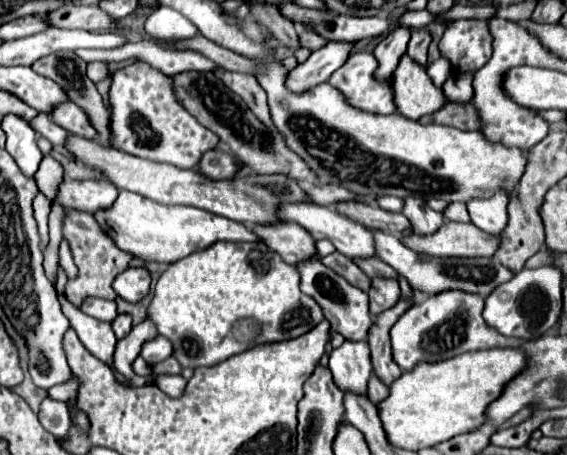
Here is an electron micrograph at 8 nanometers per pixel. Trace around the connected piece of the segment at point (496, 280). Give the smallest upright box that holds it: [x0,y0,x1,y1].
[374,232,514,296]

